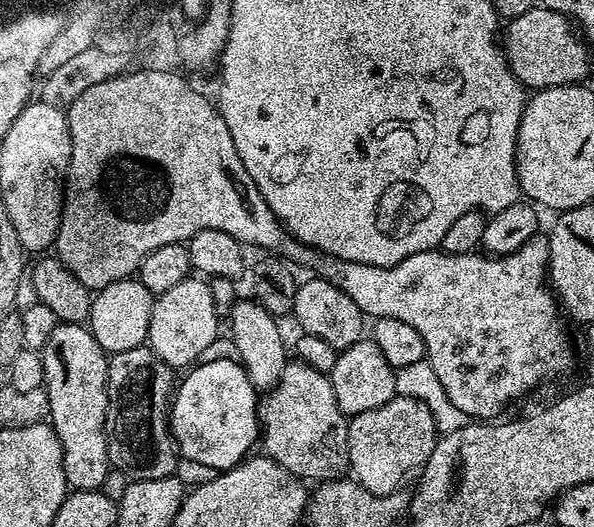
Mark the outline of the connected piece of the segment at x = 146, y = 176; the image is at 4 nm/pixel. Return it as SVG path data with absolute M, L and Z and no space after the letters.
M140 71L131 74L118 75L112 79L106 79L103 83L94 84L86 91L81 92L74 103L66 110L66 119L70 129L72 140L72 156L70 157L70 170L66 174L66 185L64 187L64 201L62 204L62 223L58 229L58 240L56 243L57 257L62 259L64 265L80 280L80 284L89 286L91 291L97 292L121 278L131 277L137 271L138 265L148 256L148 252L156 252L156 248L164 248L164 244L176 244L177 242L189 243L196 232L215 230L216 232L228 232L243 247L259 246L274 256L281 256L287 263L295 267L307 266L310 272L317 277L328 280L344 296L349 296L352 304L360 308L360 312L367 319L391 318L392 320L404 320L404 324L416 328L420 332L420 340L426 345L426 358L430 361L433 372L440 380L444 392L452 404L466 414L470 420L494 420L499 417L501 410L506 410L517 398L522 398L530 390L537 388L541 382L556 377L562 370L566 370L574 362L574 354L566 343L566 330L562 327L563 315L560 313L560 303L553 290L548 285L548 267L550 264L550 239L546 236L535 236L529 238L526 243L516 252L501 256L491 256L485 252L473 254L448 254L441 249L425 250L416 252L404 260L400 260L394 266L373 266L372 264L360 264L359 262L340 260L331 254L324 254L321 250L307 246L299 238L294 237L276 215L272 208L264 200L260 188L248 176L244 164L240 160L240 152L236 152L236 144L232 144L232 132L228 132L228 124L224 124L224 116L218 111L217 105L210 102L194 86L189 86L181 73L170 71Z

